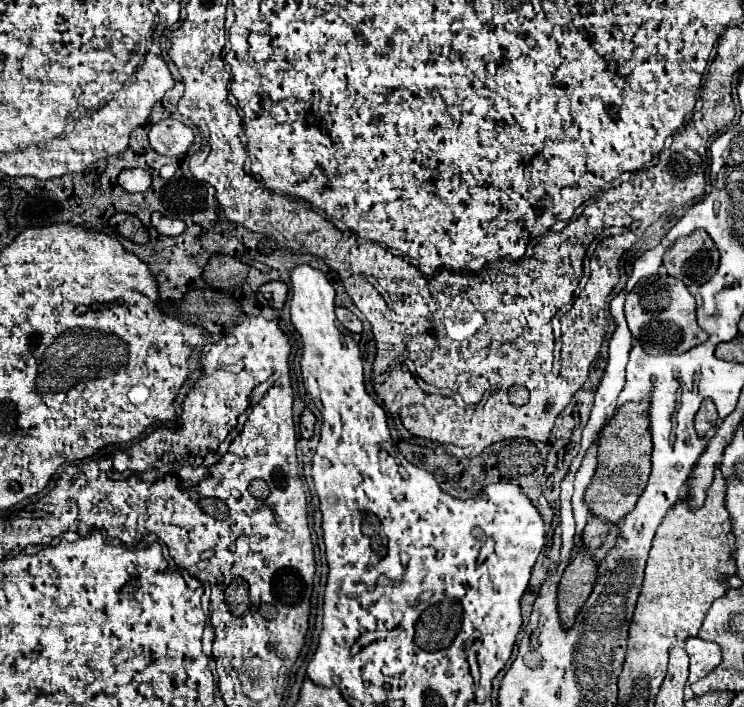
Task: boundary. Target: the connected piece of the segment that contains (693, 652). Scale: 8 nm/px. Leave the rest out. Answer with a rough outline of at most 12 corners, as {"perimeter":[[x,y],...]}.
{"perimeter":[[688,638],[690,684],[704,678],[722,660],[720,646]]}

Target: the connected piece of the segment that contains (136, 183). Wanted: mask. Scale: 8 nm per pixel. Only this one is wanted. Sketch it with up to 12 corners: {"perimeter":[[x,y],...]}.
{"perimeter":[[142,168],[122,170],[118,184],[126,192],[144,192],[150,172]]}

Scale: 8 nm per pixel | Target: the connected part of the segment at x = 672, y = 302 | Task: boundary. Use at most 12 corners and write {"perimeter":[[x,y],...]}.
{"perimeter":[[668,276],[626,294],[628,328],[648,354],[684,354],[708,334]]}

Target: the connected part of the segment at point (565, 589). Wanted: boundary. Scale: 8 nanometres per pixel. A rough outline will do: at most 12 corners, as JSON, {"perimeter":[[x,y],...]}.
{"perimeter":[[580,548],[558,584],[558,612],[572,628],[590,596],[596,562]]}

